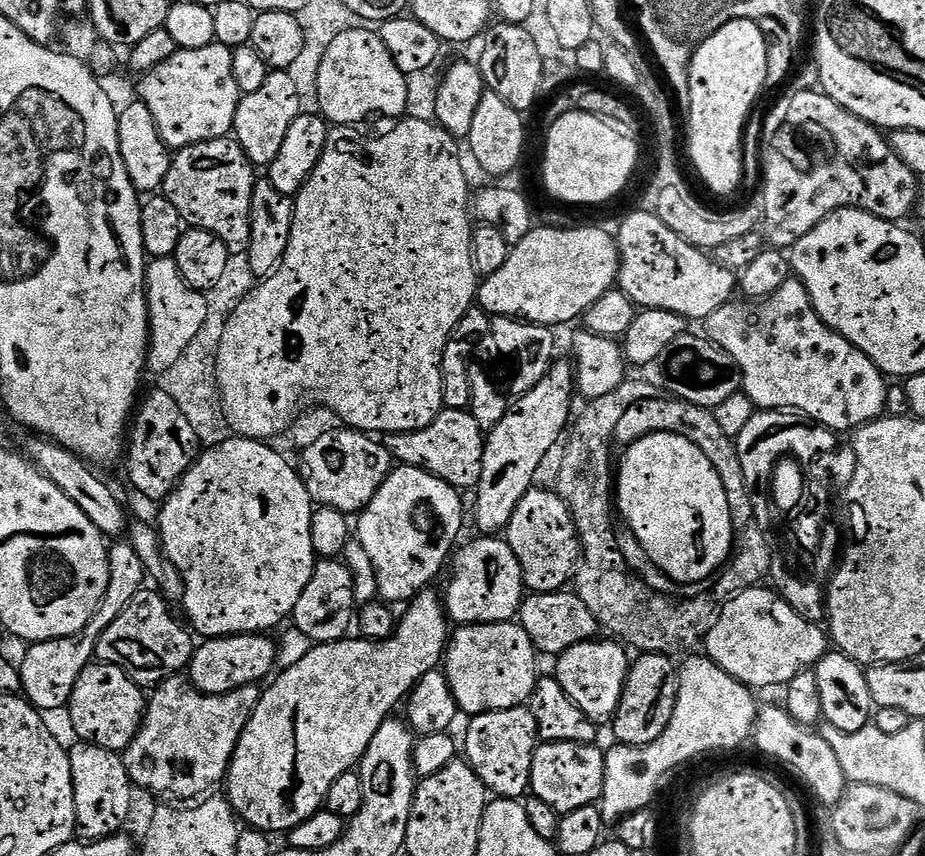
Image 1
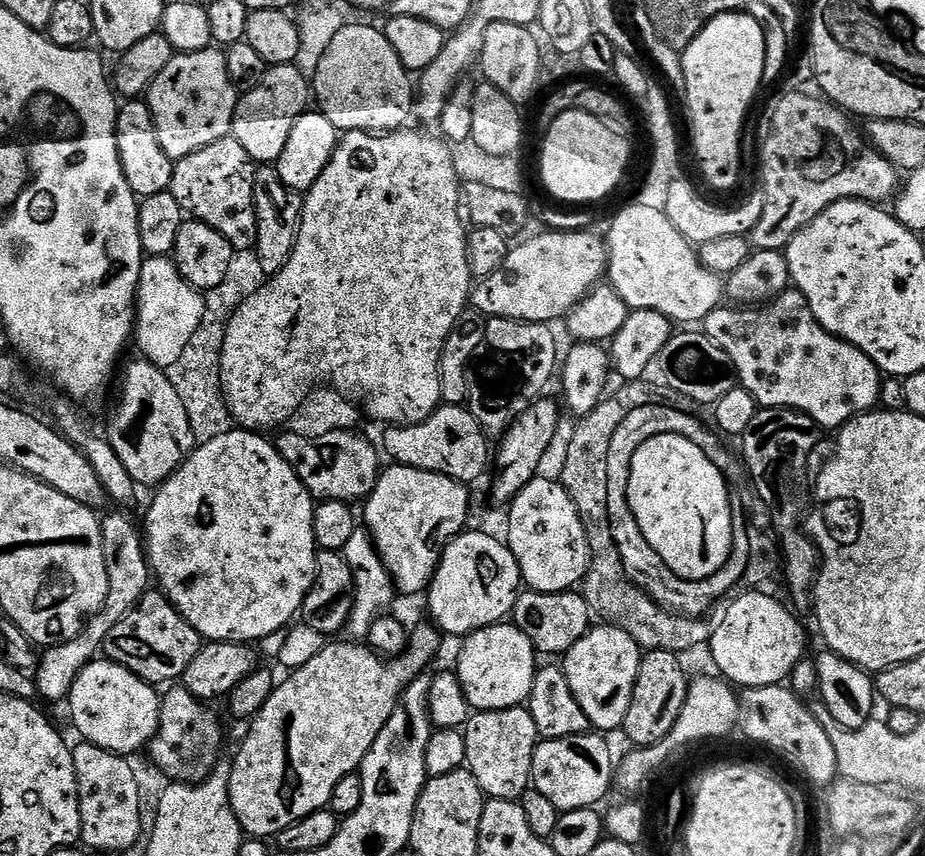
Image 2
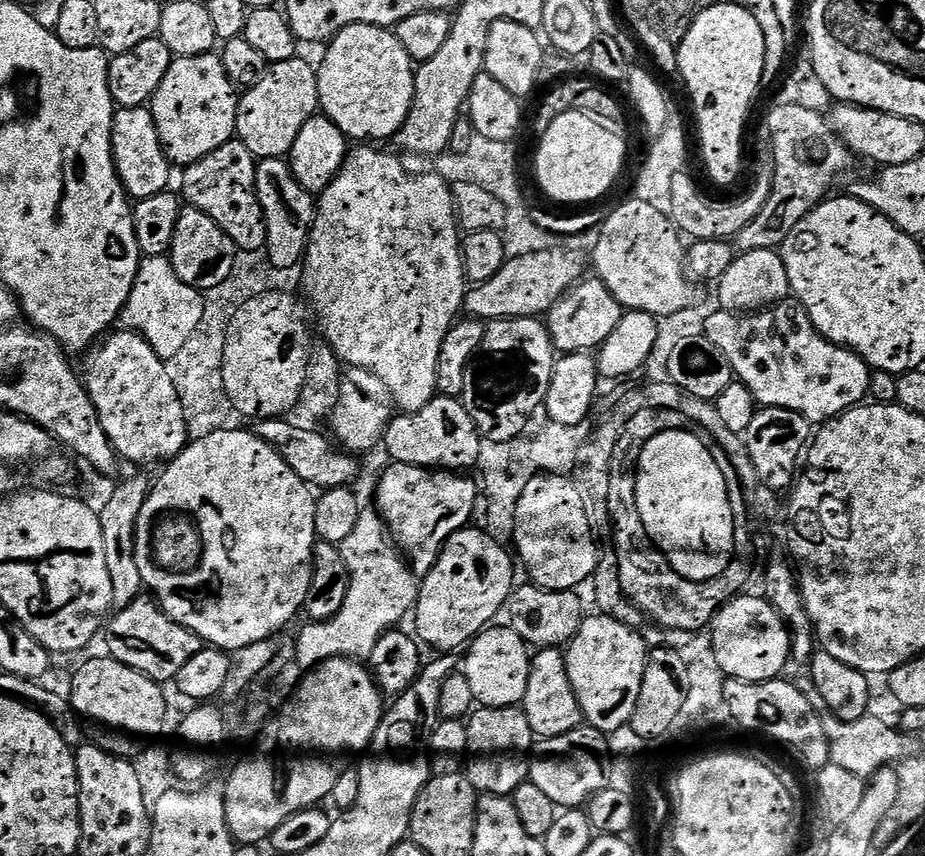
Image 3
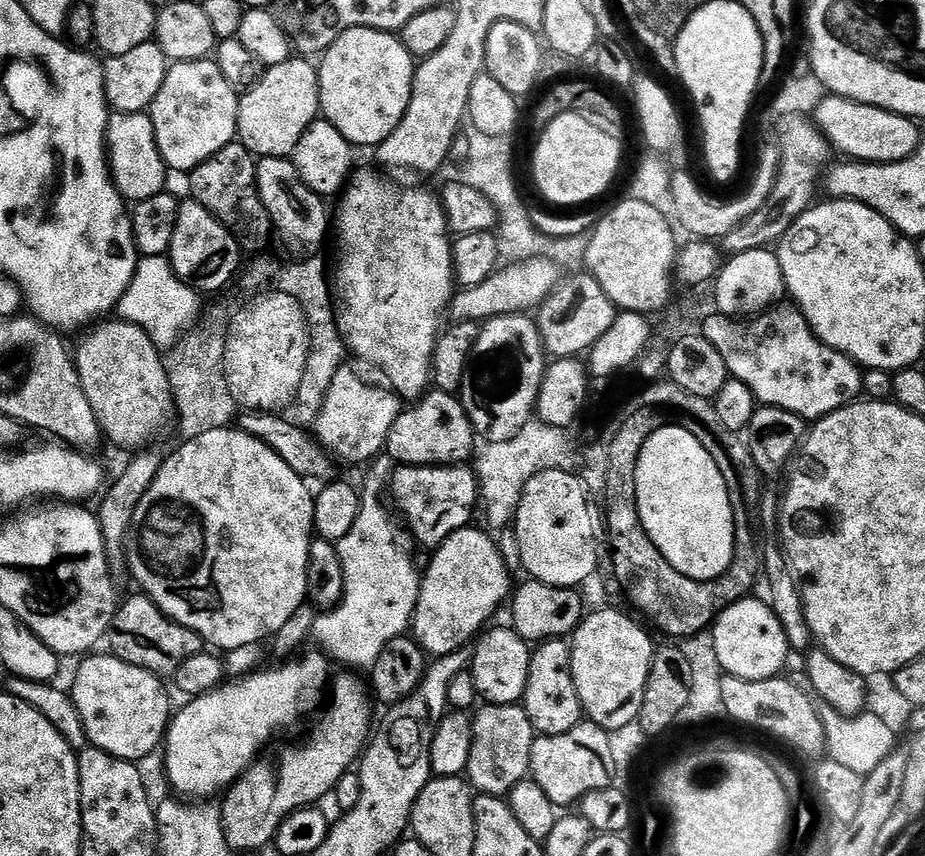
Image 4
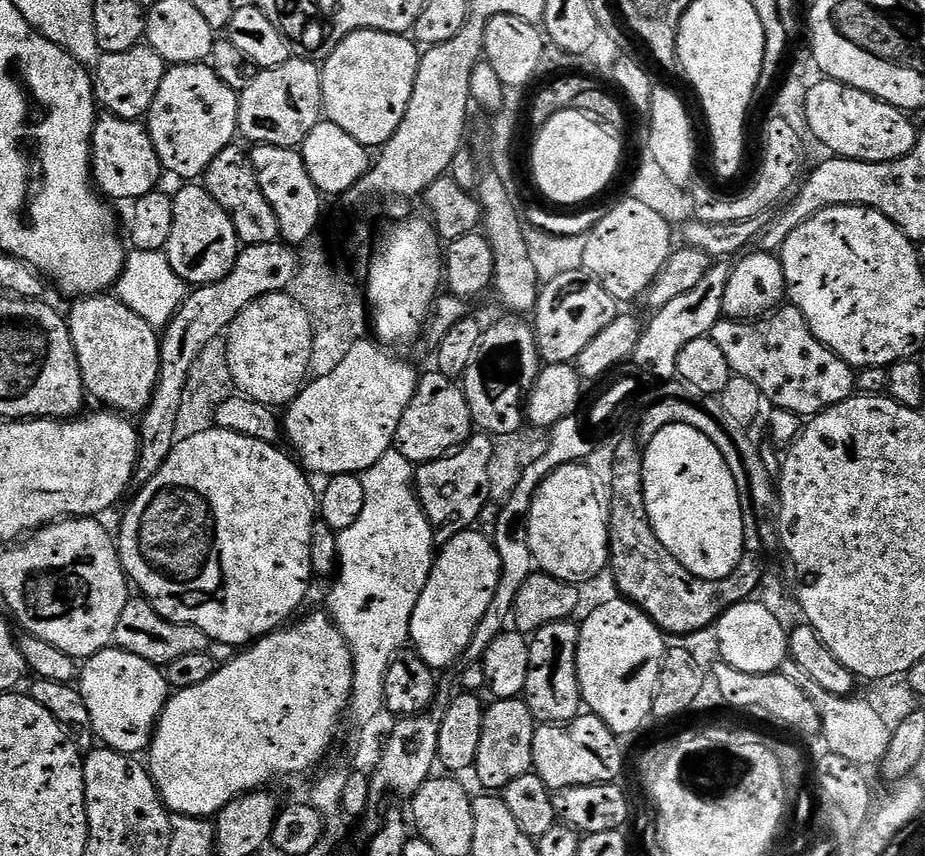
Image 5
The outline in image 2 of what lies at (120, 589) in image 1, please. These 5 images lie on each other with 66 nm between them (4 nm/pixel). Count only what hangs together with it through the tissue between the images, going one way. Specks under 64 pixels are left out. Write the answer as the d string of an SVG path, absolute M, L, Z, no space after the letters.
M116 510L108 517L100 520L100 533L102 534L102 554L106 558L106 578L108 579L108 593L102 610L96 616L89 618L78 635L65 644L54 644L47 649L48 652L39 657L34 669L34 679L39 699L67 701L68 692L74 686L78 674L91 664L94 657L103 649L106 634L126 618L126 614L136 607L145 592L150 588L150 569L148 557L144 550L144 541L138 524L127 516L127 511Z

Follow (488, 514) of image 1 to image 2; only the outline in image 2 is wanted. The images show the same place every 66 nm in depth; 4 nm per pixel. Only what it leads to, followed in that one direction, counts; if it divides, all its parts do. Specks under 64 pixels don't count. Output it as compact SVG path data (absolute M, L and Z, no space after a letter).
M548 399L537 400L521 413L499 441L500 449L497 452L495 449L494 472L496 468L496 477L492 480L492 492L498 499L504 500L500 502L511 501L528 483L536 479L539 462L548 453L552 439L561 427L561 405L559 403L556 405L554 401Z

